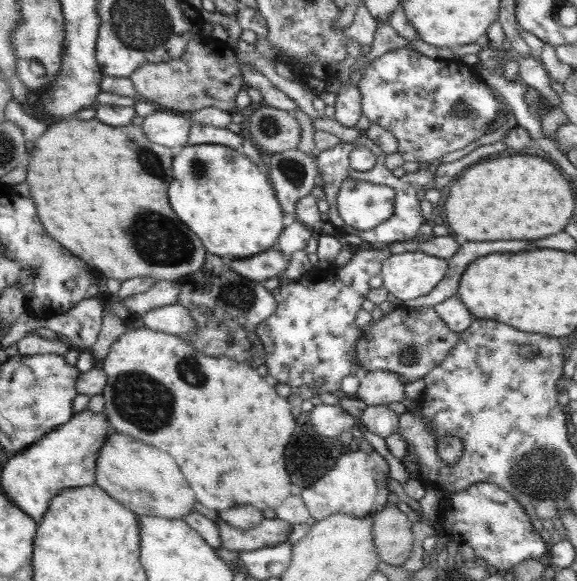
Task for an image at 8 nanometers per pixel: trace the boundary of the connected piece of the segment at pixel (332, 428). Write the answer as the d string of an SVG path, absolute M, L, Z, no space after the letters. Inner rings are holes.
M315 400L315 407L309 413L313 428L331 440L337 440L341 432L347 432L350 417L341 406L324 404Z

